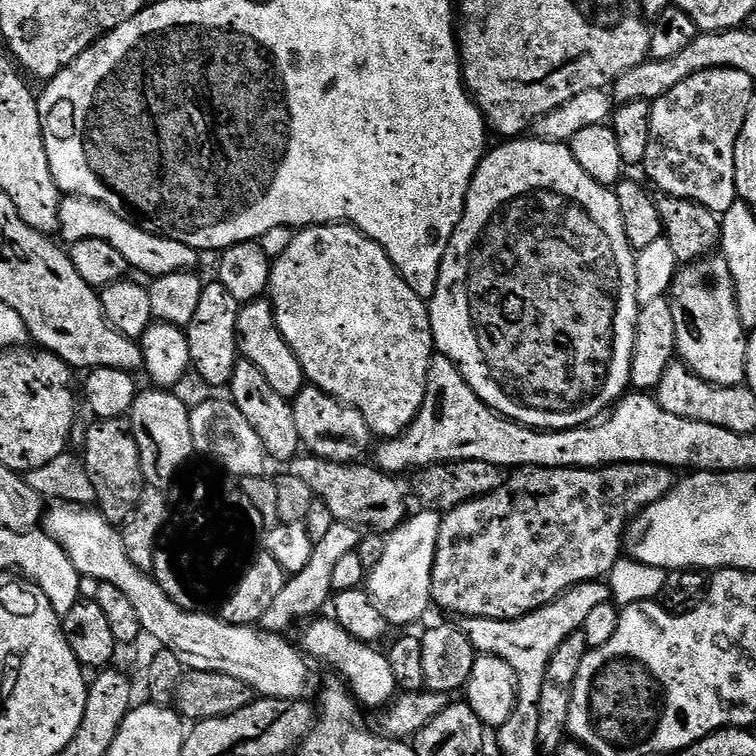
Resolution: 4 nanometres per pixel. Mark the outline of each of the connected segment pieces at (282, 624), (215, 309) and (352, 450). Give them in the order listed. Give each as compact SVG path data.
M338 522L334 526L330 526L329 532L321 540L315 541L314 554L310 554L310 563L306 565L306 570L298 570L285 579L278 598L274 598L270 610L266 610L266 614L262 614L259 627L264 632L284 634L287 633L287 628L294 627L299 620L308 622L319 617L323 613L320 611L323 608L327 609L333 599L332 583L334 582L334 569L338 566L338 561L345 554L357 551L361 539L361 529L355 524Z
M218 282L205 283L202 298L198 301L198 314L187 329L192 368L212 388L231 385L234 366L238 359L238 318L241 305L230 295L230 290Z
M306 386L291 401L294 422L298 426L301 445L311 455L331 460L334 464L351 464L365 459L364 455L373 447L374 433L368 428L366 418L357 408L336 400L321 388Z

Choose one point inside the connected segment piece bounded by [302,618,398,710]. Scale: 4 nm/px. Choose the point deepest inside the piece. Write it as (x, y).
(370, 677)

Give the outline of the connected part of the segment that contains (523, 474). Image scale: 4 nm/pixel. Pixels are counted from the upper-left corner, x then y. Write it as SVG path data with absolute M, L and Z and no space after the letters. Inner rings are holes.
M614 464L607 468L517 468L512 476L503 481L500 487L491 492L489 496L483 496L477 500L466 502L462 506L451 509L440 521L440 533L438 534L438 546L436 547L436 561L432 571L432 604L435 607L445 608L453 612L456 618L490 618L491 620L517 620L527 612L538 610L546 606L551 600L557 600L564 592L568 592L579 584L590 584L607 577L612 567L622 559L622 553L626 548L625 537L629 524L654 502L658 502L661 493L651 492L644 488L643 464Z

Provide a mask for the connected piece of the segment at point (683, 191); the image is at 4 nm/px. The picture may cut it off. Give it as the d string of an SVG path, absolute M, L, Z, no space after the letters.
M711 68L686 78L686 82L678 82L674 90L651 101L650 146L646 146L642 171L652 179L651 187L657 193L701 204L717 214L738 203L734 186L734 142L738 142L738 130L742 130L746 110L750 110L750 102L754 99L752 88L754 82L750 74L742 70Z

